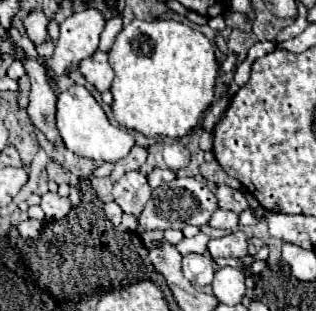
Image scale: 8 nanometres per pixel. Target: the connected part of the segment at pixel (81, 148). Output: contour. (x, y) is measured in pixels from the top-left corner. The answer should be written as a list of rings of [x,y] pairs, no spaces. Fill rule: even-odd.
[[[79,84],[57,96],[57,128],[61,132],[63,144],[71,152],[95,162],[119,162],[135,146],[133,136],[125,128],[115,128],[107,120],[99,102],[85,90],[85,86]]]

